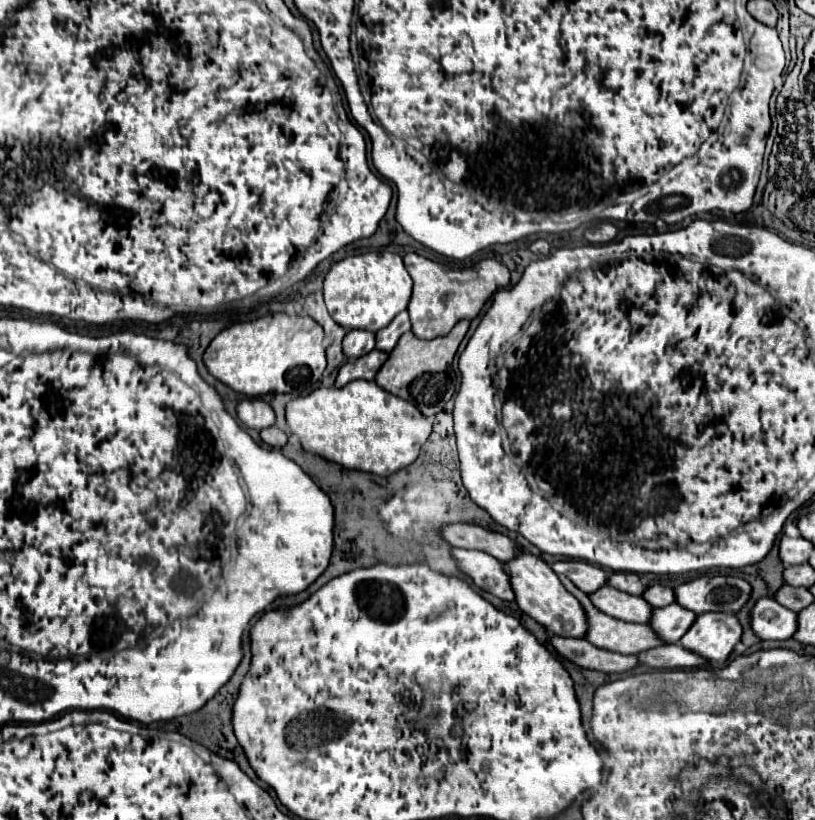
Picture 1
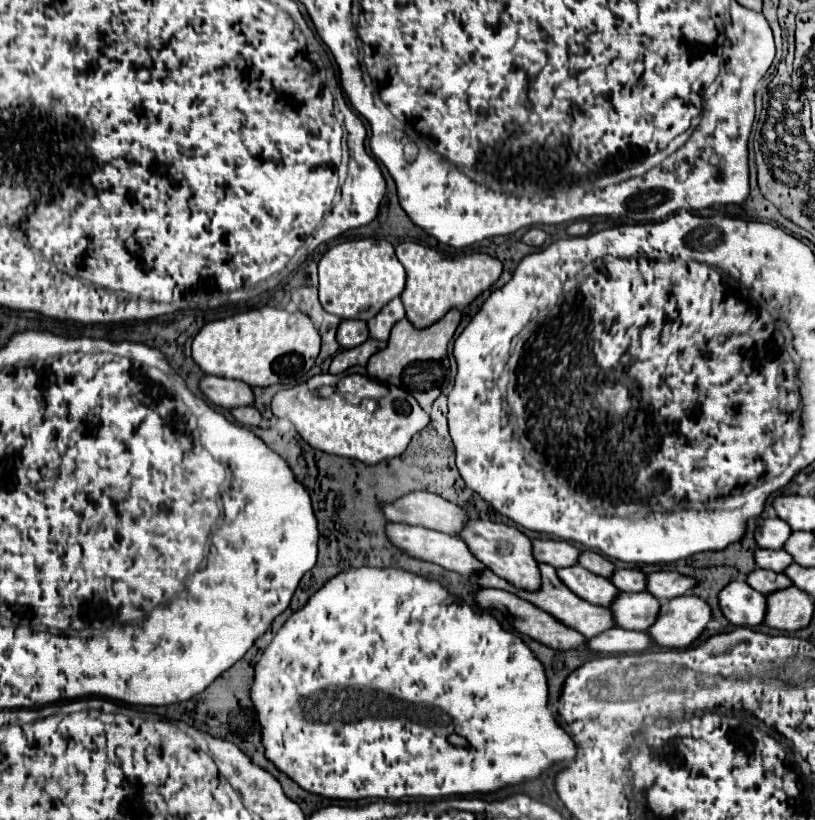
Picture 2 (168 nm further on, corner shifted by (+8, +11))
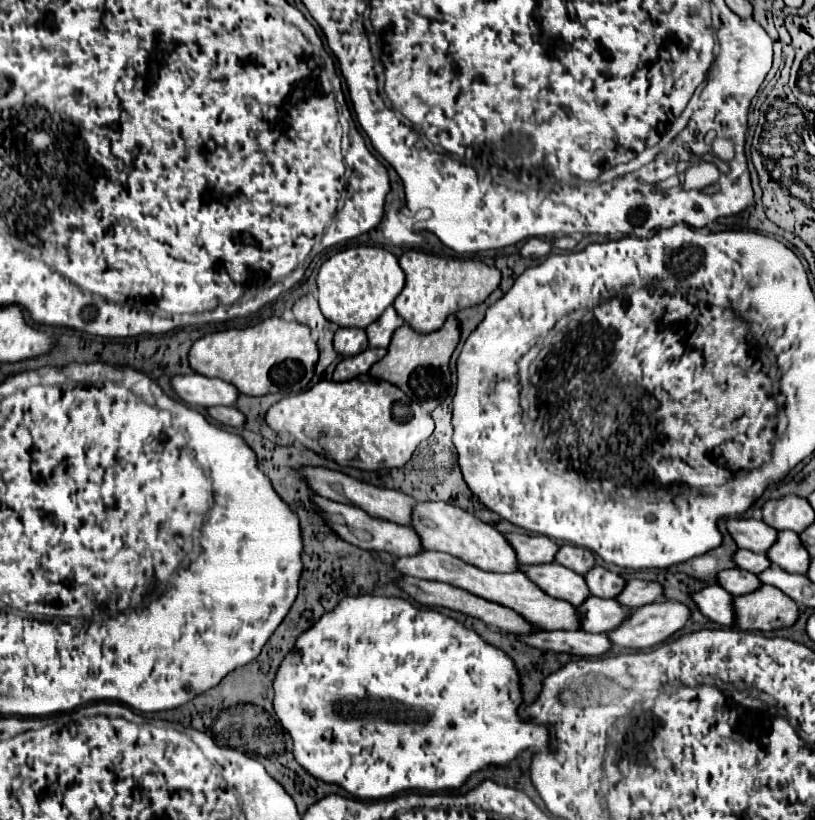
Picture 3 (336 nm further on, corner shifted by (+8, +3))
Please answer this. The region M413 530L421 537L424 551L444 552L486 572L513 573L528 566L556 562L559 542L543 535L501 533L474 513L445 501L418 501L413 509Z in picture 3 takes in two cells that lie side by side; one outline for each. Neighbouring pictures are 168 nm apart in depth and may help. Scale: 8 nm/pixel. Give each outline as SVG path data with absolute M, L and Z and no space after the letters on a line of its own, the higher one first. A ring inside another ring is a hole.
M418 501L417 507L413 509L412 527L418 537L421 537L424 551L444 552L486 572L513 573L522 570L520 563L518 563L517 553L505 535L498 532L494 525L481 521L474 513L469 513L459 506L445 501Z
M505 533L504 535L517 553L518 563L521 567L556 562L559 542L554 539L530 533Z

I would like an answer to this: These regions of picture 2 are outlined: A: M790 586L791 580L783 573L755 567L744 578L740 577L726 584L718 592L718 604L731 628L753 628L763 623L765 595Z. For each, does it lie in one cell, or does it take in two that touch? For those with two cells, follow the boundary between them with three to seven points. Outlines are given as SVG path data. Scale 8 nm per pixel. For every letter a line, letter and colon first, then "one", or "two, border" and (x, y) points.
A: two, border (744, 578), (751, 587), (764, 595)

